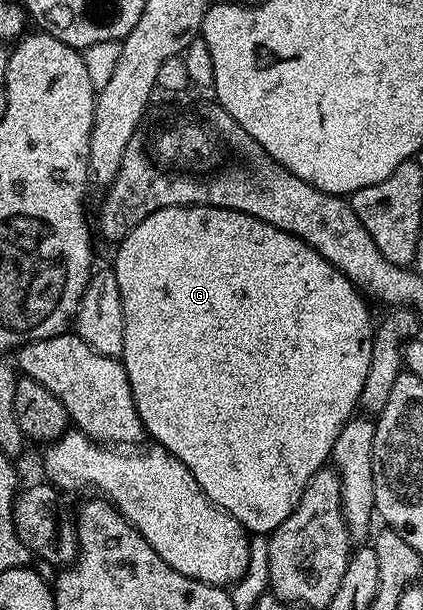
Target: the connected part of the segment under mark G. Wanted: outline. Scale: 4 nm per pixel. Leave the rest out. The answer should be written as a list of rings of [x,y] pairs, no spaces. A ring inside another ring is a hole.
[[[170,206],[169,208],[161,208],[157,212],[153,212],[153,216],[141,220],[141,224],[137,224],[137,228],[133,228],[133,232],[129,232],[129,236],[125,236],[123,241],[118,243],[116,250],[119,251],[115,254],[113,269],[117,276],[117,288],[121,288],[121,308],[125,312],[125,340],[123,341],[121,361],[125,372],[129,376],[133,400],[143,421],[144,431],[150,437],[152,434],[155,437],[152,439],[158,445],[164,446],[170,454],[177,456],[177,460],[181,460],[181,464],[185,464],[185,468],[189,468],[189,472],[193,472],[197,484],[203,489],[210,502],[217,504],[222,510],[232,514],[252,535],[270,535],[271,531],[277,529],[285,521],[289,516],[289,512],[293,512],[293,508],[297,508],[297,500],[301,500],[301,492],[305,492],[305,488],[312,476],[328,465],[331,449],[341,432],[341,428],[356,413],[359,397],[361,396],[361,388],[365,384],[365,376],[369,372],[369,360],[371,359],[373,321],[371,322],[371,314],[367,311],[366,300],[368,301],[368,299],[361,293],[360,287],[356,286],[351,279],[346,278],[328,258],[322,258],[302,238],[277,228],[273,222],[262,222],[260,218],[254,218],[245,212],[226,210],[220,206]]]

